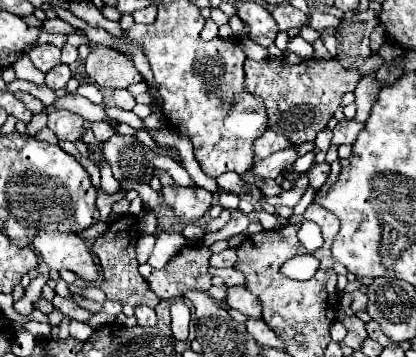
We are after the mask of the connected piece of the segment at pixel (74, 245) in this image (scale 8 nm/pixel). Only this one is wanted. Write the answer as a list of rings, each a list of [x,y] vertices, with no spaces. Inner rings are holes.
[[[38,233],[32,247],[42,255],[50,269],[68,269],[80,279],[92,283],[98,279],[98,269],[94,265],[94,255],[86,247],[84,239],[74,233]]]

